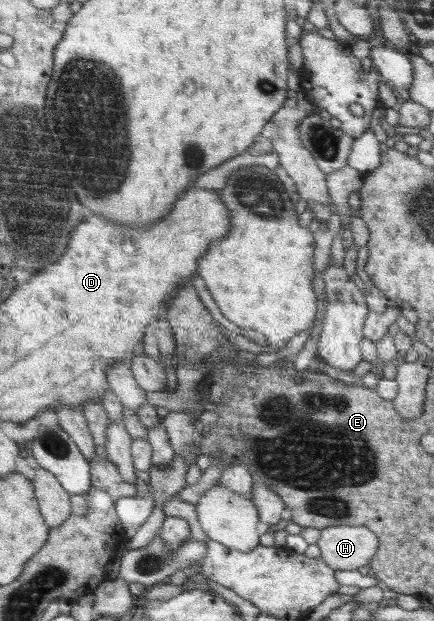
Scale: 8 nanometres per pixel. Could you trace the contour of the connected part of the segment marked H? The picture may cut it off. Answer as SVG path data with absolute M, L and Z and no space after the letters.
M365 526L326 527L320 530L316 544L320 558L335 573L368 565L380 549L377 536Z

